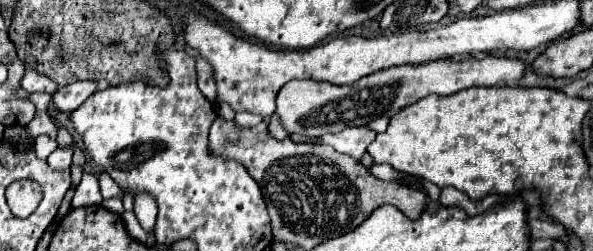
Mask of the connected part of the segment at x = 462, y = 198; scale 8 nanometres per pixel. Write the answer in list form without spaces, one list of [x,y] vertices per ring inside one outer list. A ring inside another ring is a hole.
[[[443,189],[441,191],[441,205],[449,205],[449,207],[461,207],[463,211],[467,211],[469,215],[477,215],[481,213],[481,209],[477,207],[477,203],[473,203],[465,193],[457,191],[457,189]]]

